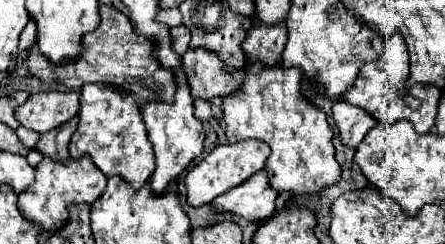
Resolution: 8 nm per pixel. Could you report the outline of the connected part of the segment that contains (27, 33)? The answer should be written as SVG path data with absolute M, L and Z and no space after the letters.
M30 21L26 25L26 29L22 31L22 37L20 37L20 51L28 51L36 41L36 23Z

